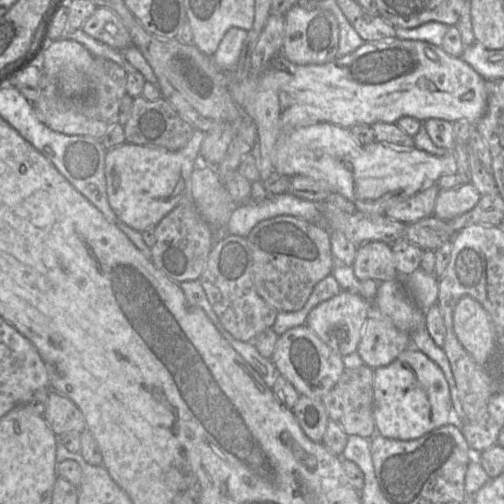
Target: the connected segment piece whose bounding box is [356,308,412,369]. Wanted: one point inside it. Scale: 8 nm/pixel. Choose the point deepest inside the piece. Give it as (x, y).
(382, 342)

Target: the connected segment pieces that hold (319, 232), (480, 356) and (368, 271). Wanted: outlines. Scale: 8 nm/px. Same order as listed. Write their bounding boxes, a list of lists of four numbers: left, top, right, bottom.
[[247,215,333,312],[453,296,495,365],[352,241,399,282]]

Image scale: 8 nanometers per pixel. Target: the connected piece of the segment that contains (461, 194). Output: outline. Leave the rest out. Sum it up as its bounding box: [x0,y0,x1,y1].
[432,182,481,220]

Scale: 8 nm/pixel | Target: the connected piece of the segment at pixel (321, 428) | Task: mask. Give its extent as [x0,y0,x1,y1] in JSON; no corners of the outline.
[291,395,329,443]

